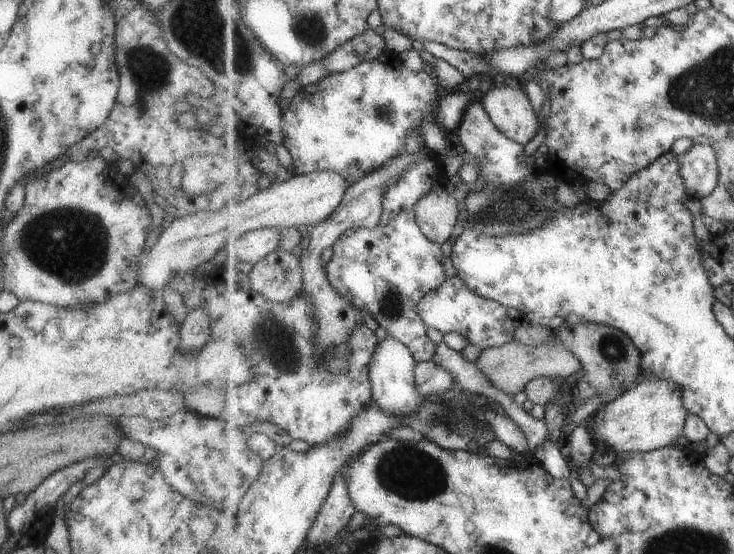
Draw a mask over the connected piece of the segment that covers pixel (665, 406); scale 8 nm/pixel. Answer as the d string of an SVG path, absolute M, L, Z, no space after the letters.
M647 379L596 411L593 440L595 444L601 443L600 447L609 447L617 454L654 451L673 445L684 434L689 413L680 384L671 379Z

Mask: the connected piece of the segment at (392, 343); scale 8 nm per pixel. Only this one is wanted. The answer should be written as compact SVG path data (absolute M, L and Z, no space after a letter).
M387 336L375 349L370 375L372 376L372 400L384 411L404 419L413 416L424 403L424 394L417 390L415 377L417 360L411 349L399 339Z

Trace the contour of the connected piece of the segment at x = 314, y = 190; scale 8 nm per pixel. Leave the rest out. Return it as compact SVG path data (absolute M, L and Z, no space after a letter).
M335 171L293 174L286 181L263 184L257 193L235 206L226 205L216 211L199 211L173 219L161 231L155 244L150 249L143 248L138 256L138 284L154 291L161 290L171 277L192 271L205 261L219 259L220 248L226 246L227 242L235 242L246 232L261 227L282 229L306 226L310 229L336 211L352 184L351 178Z

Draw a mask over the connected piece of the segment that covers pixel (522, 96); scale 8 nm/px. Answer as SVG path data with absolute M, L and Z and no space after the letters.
M522 85L493 87L485 91L482 102L497 128L522 145L527 144L540 127L533 104Z

